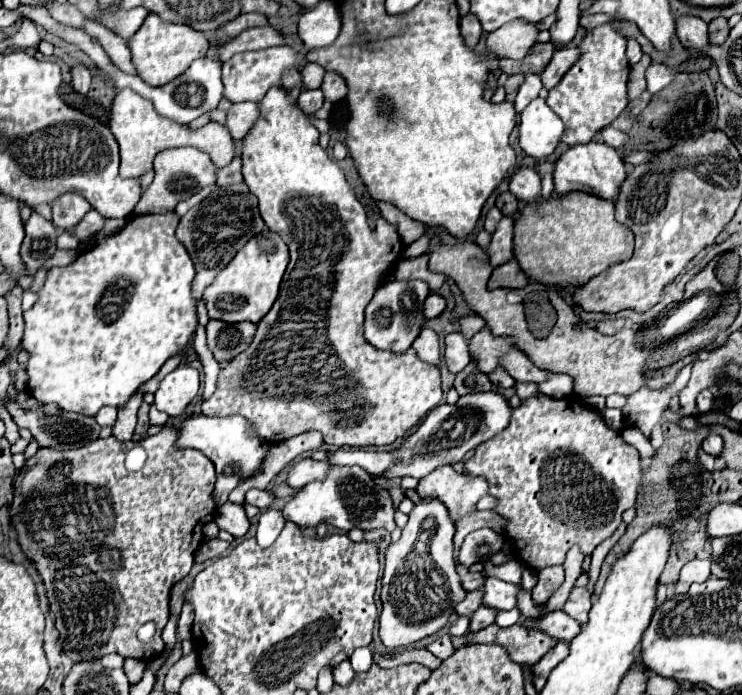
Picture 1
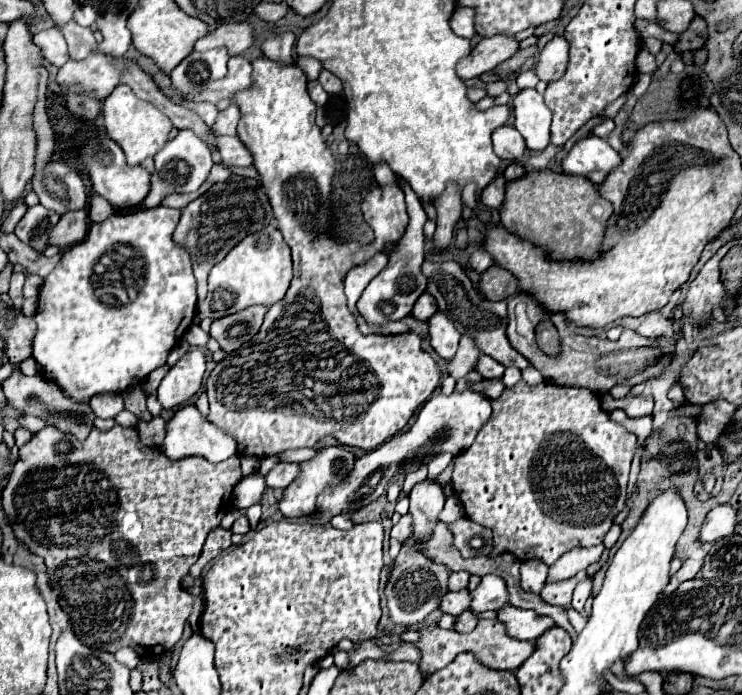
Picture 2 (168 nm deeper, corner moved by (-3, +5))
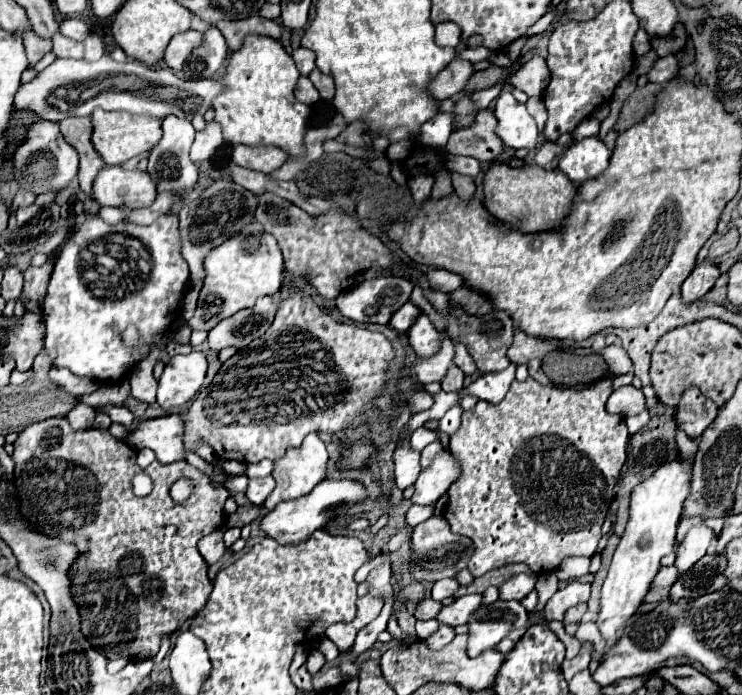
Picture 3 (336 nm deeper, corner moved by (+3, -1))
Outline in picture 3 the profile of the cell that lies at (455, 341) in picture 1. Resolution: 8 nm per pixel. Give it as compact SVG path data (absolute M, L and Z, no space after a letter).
M421 314L417 322L409 328L409 344L419 358L429 358L437 354L437 350L441 348L441 340L443 334L437 332L427 314Z

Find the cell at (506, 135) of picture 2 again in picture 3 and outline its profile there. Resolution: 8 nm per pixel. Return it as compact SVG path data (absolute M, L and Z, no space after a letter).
M481 110L475 118L475 126L469 130L457 130L450 135L445 150L449 154L473 156L481 162L495 162L503 154L503 142L495 132L497 118L491 110Z

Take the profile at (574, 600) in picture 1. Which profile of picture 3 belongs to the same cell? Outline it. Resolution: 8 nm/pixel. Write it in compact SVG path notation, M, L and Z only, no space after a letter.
M569 582L565 588L561 588L553 594L553 598L547 602L543 612L547 612L549 618L561 618L567 608L587 602L589 592L591 592L591 584Z

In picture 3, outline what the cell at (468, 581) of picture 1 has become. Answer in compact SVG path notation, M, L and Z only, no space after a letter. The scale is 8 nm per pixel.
M445 578L445 580L439 580L439 582L433 584L431 598L443 602L445 598L451 598L457 590L459 590L459 582L455 578Z

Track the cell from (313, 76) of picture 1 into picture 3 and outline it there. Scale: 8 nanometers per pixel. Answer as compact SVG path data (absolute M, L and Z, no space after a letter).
M297 48L293 50L293 60L297 64L297 70L301 72L301 76L309 76L311 70L315 68L315 54L307 48Z

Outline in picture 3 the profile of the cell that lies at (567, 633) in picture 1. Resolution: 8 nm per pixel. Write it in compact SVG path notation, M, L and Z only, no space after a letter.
M497 600L489 606L481 606L469 618L469 644L467 654L479 656L481 652L495 648L513 630L527 626L527 610L521 602Z

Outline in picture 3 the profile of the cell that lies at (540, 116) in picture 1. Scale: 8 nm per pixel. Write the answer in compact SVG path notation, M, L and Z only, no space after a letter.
M501 92L495 102L495 116L499 120L497 134L505 142L505 146L511 146L515 150L523 148L527 152L537 148L539 128L533 120L533 116L527 112L527 106L517 102L511 92Z

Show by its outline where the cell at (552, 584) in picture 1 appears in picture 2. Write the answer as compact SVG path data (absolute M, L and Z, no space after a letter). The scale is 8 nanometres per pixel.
M539 560L521 562L521 588L527 592L539 594L547 580L547 572L549 572L549 566Z

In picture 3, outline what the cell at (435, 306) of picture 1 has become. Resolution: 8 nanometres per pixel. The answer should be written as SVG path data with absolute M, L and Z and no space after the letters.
M407 302L405 306L401 306L395 314L393 314L393 320L389 322L395 330L399 330L399 332L407 332L411 326L413 326L413 322L417 320L417 316L421 314L421 310L417 310L417 306L413 304L413 302Z

